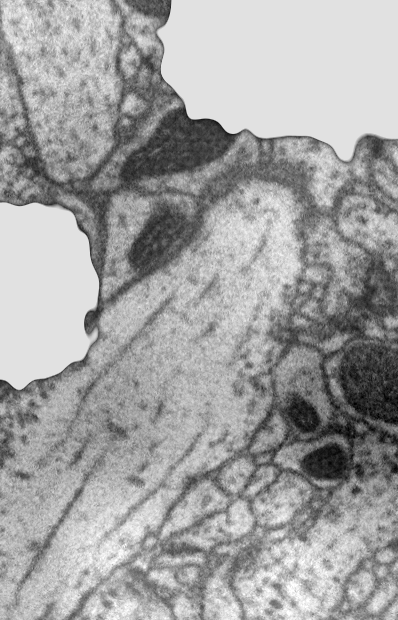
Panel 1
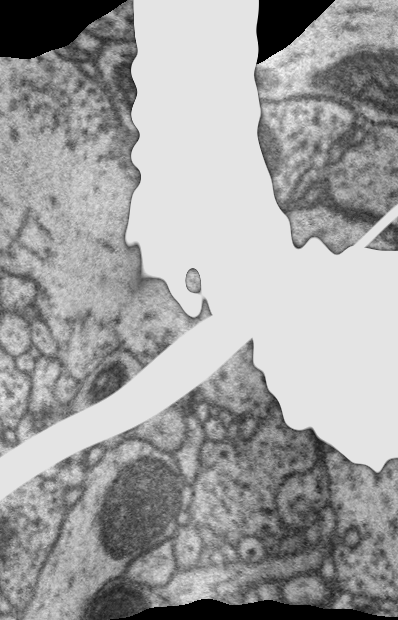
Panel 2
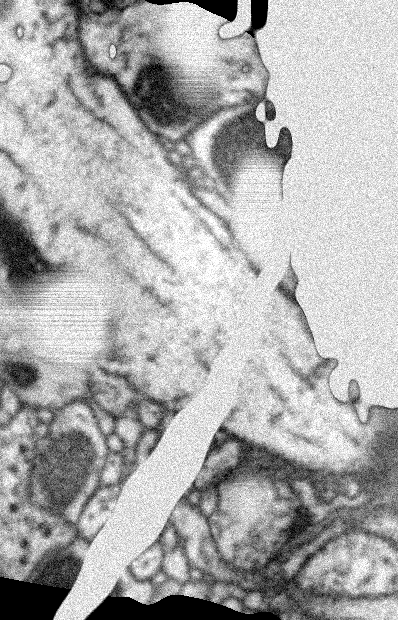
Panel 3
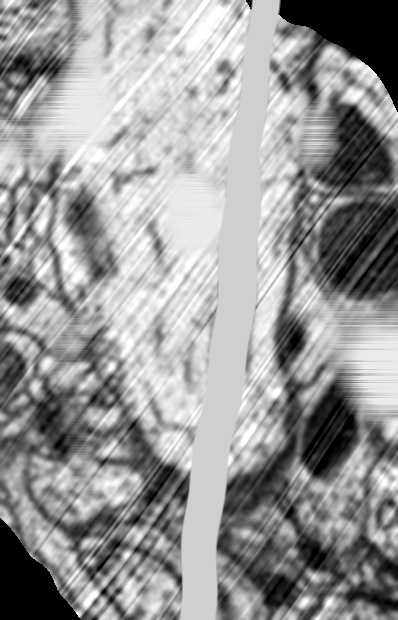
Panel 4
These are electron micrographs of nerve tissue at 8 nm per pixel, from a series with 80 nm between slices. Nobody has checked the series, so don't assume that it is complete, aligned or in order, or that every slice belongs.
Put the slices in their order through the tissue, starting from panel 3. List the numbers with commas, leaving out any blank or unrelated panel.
3, 4, 1, 2

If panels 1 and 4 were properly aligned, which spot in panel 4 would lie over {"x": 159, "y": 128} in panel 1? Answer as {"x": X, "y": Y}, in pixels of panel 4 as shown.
{"x": 360, "y": 425}

